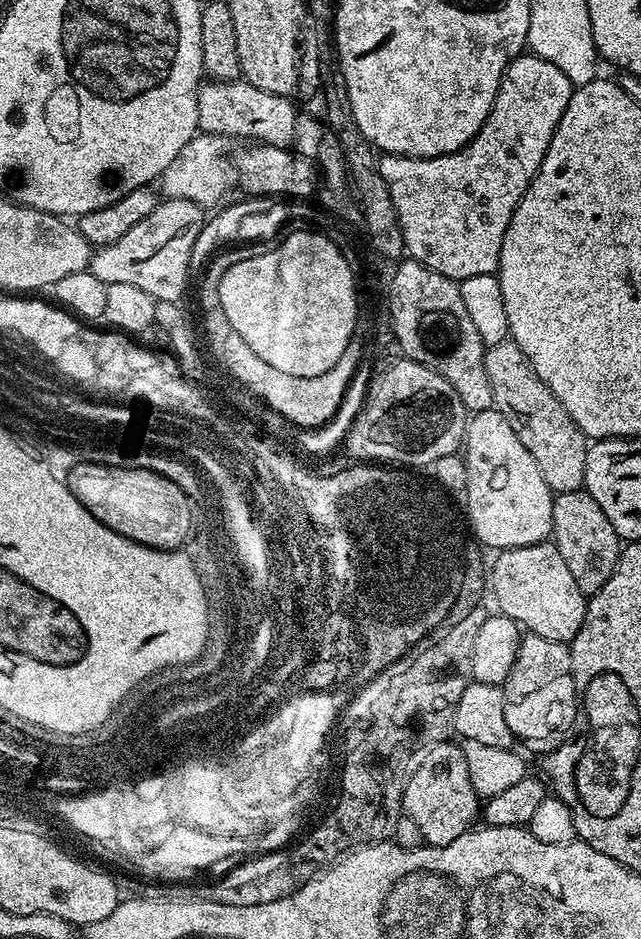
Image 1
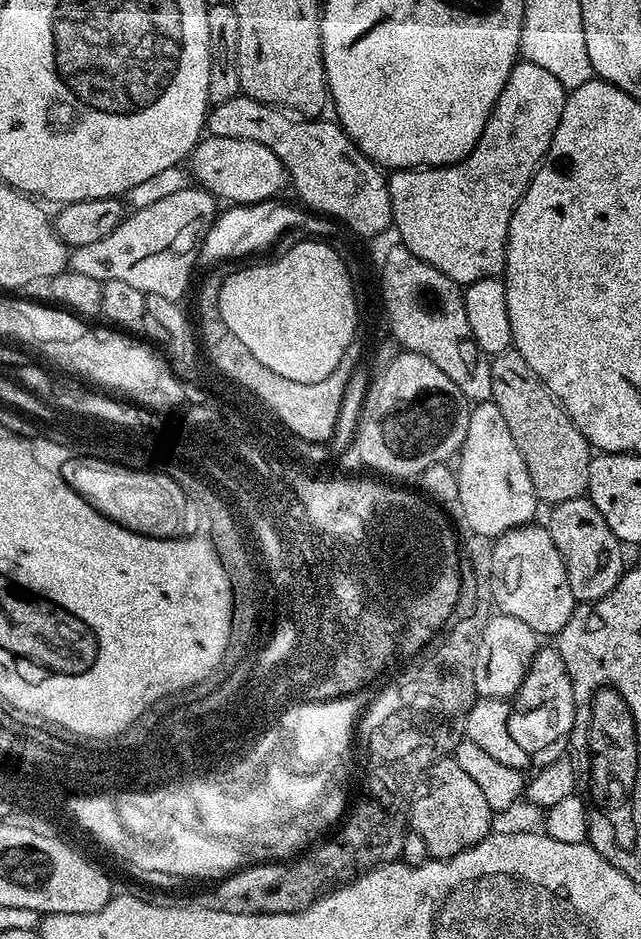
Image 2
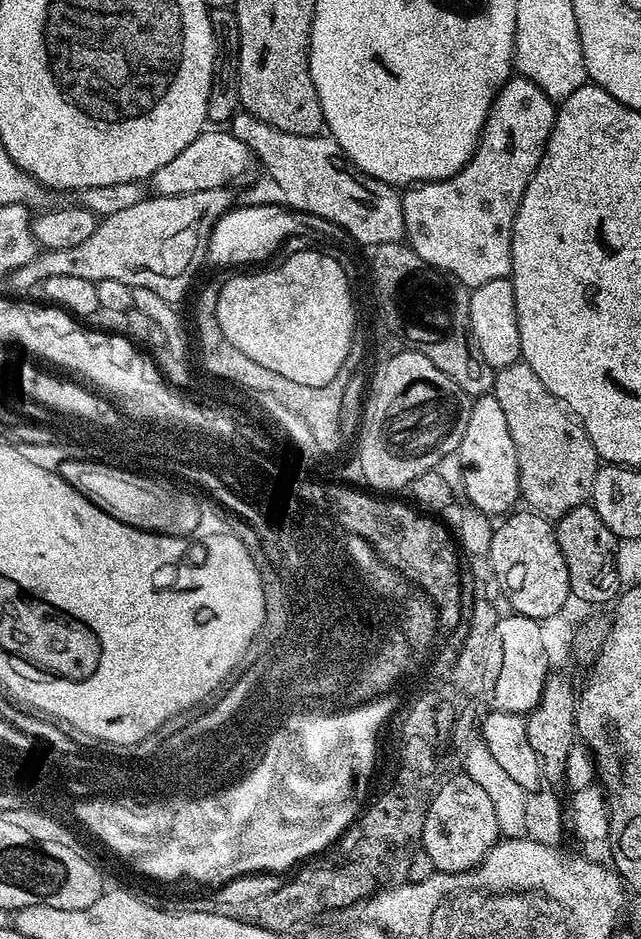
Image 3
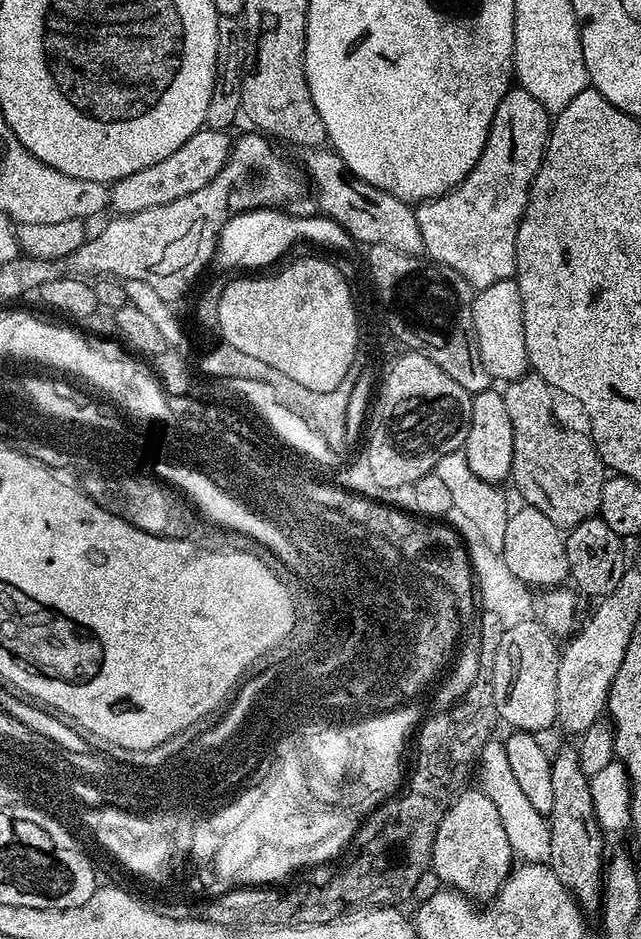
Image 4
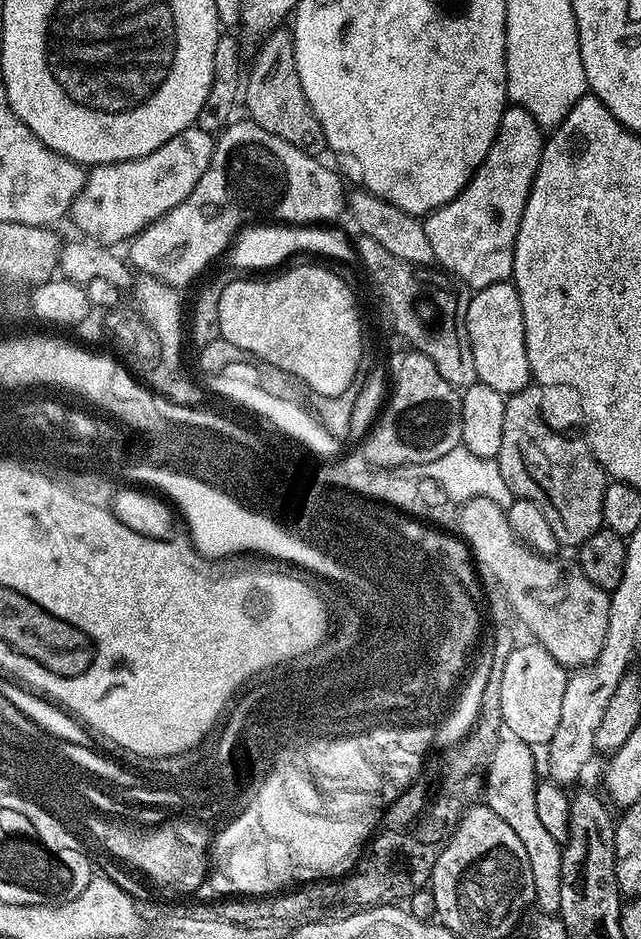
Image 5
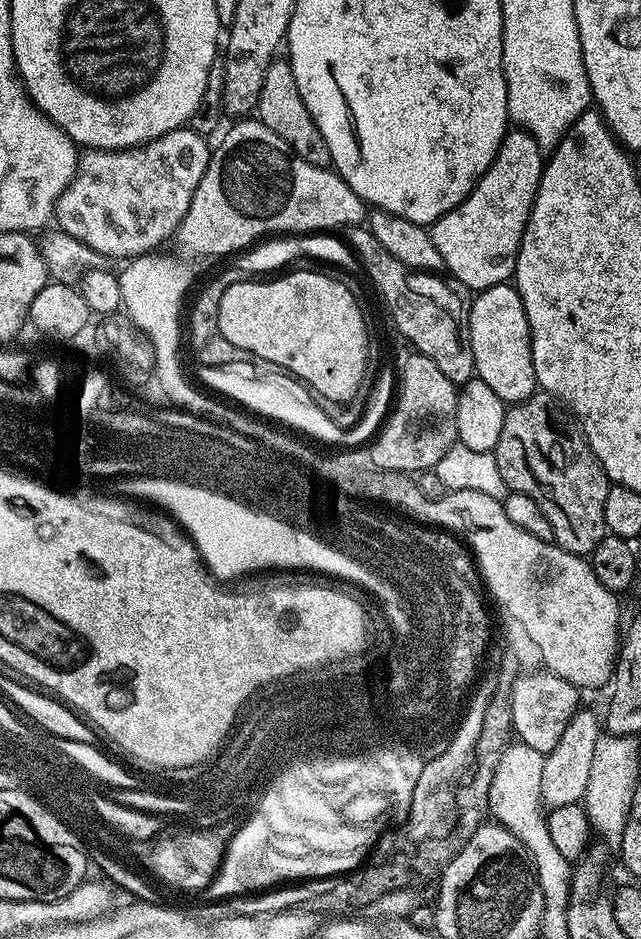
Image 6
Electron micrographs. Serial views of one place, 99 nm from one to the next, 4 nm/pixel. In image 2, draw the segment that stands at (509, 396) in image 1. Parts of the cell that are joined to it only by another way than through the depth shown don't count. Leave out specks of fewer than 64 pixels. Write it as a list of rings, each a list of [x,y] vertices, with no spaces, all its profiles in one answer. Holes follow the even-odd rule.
[[[515,350],[503,352],[501,356],[491,357],[490,370],[491,400],[496,403],[498,410],[502,410],[502,418],[506,418],[506,426],[510,426],[510,435],[514,437],[514,446],[518,446],[518,454],[526,462],[526,470],[530,474],[530,482],[534,486],[537,501],[546,502],[545,505],[561,504],[584,496],[588,491],[588,475],[590,462],[594,455],[586,437],[578,430],[578,426],[568,417],[560,401],[552,395],[552,391],[526,366],[526,358]]]

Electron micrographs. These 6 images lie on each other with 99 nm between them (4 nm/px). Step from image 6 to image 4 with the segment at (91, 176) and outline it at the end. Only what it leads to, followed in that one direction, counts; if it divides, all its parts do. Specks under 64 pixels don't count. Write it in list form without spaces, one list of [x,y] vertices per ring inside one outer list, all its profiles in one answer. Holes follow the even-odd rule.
[[[203,127],[193,134],[174,154],[154,162],[154,166],[146,166],[146,170],[138,170],[126,178],[115,181],[108,194],[108,204],[113,213],[121,216],[138,214],[142,210],[150,210],[152,206],[162,206],[166,202],[174,202],[186,194],[194,194],[194,190],[202,190],[206,182],[210,182],[222,170],[228,161],[228,153],[232,151],[233,141],[228,140],[229,133],[210,127]]]

